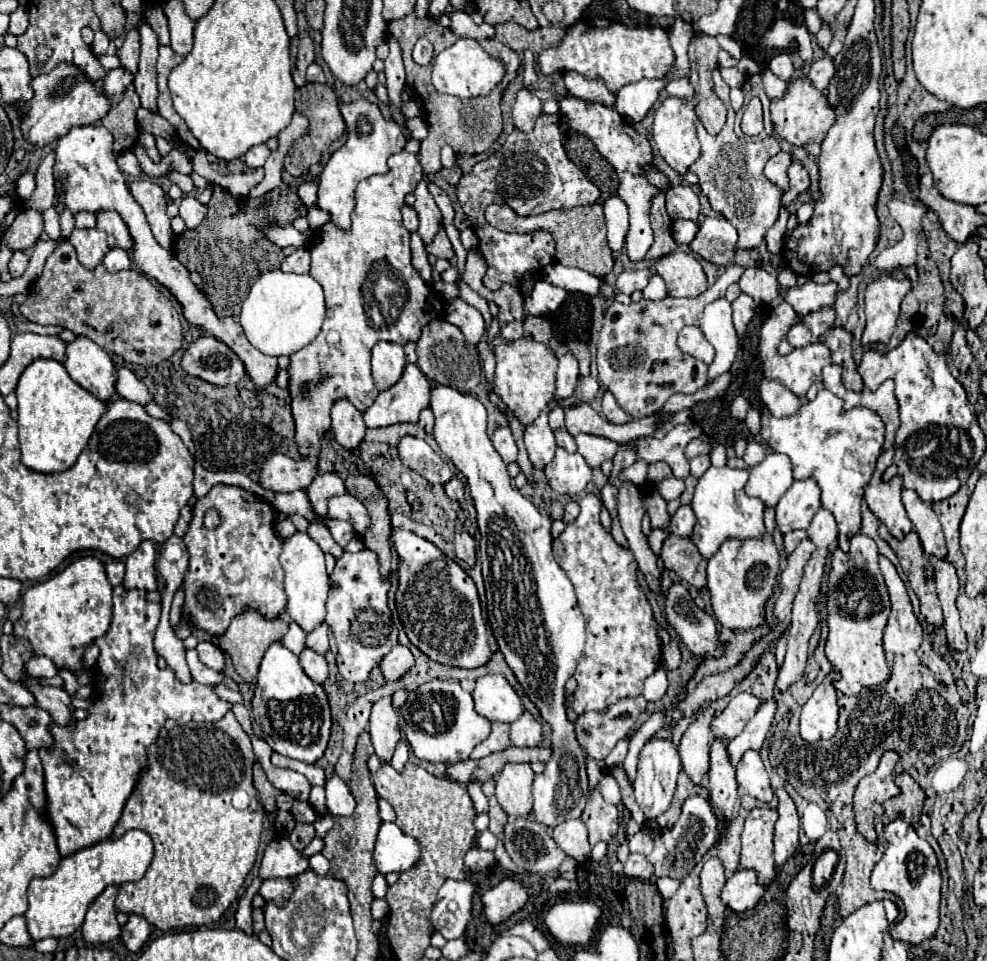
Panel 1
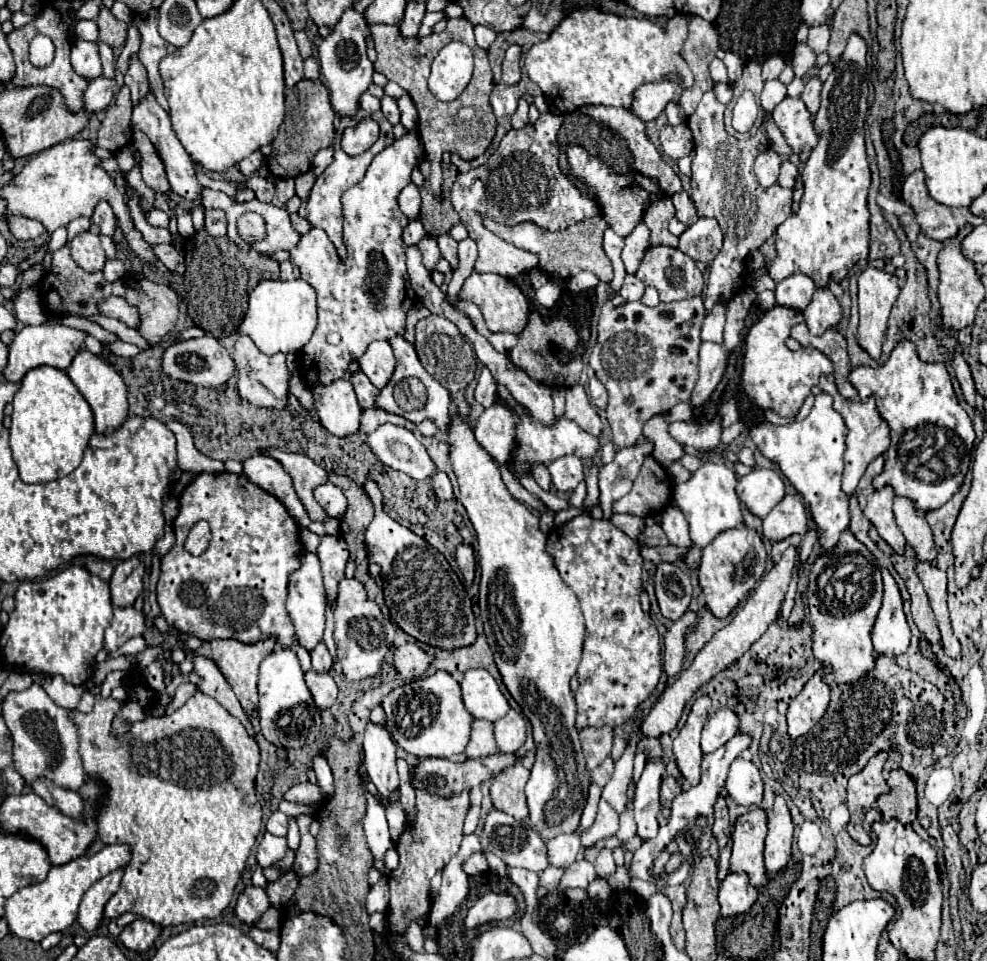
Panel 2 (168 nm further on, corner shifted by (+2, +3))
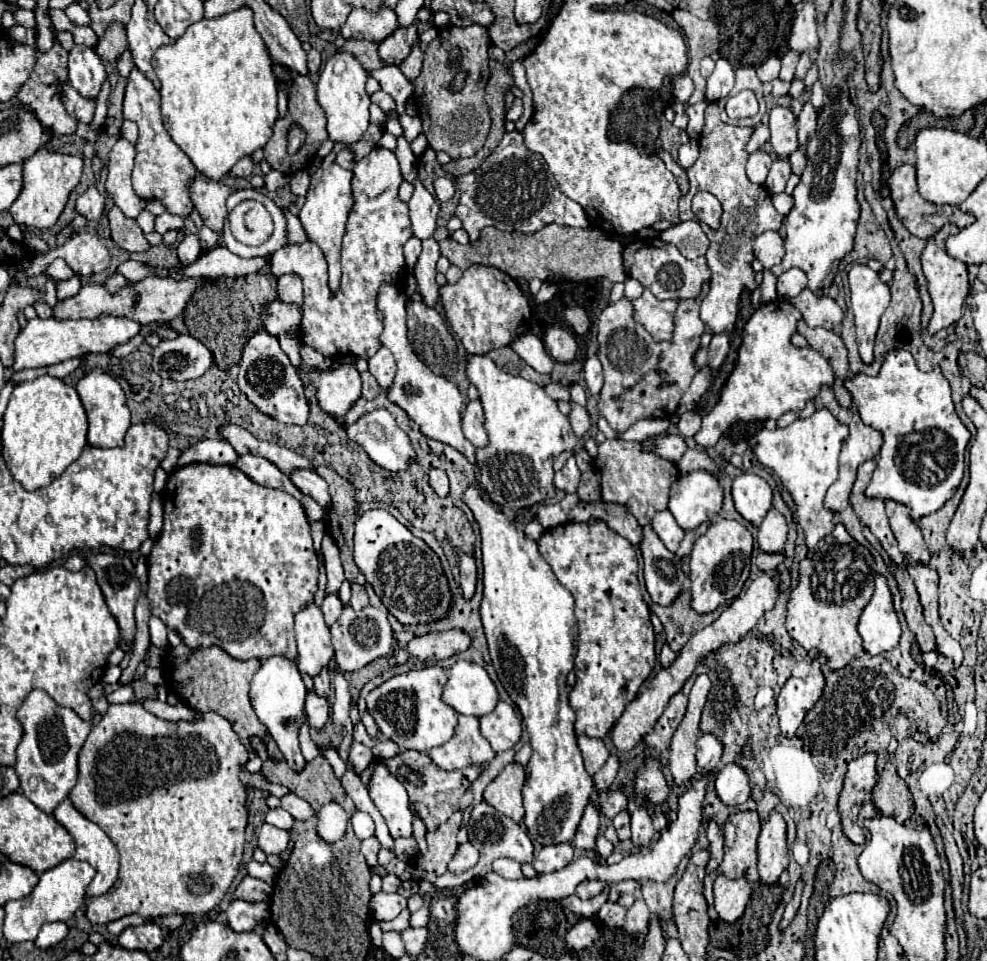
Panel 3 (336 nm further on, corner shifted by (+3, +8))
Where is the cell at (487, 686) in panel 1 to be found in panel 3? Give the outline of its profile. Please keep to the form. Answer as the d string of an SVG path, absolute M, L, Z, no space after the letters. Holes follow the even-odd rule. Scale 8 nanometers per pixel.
M456 661L448 671L448 683L442 699L460 715L482 717L496 709L500 695L482 665Z

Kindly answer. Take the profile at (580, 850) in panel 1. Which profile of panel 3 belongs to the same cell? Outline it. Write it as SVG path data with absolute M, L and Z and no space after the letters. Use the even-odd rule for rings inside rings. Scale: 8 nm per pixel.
M556 843L556 845L546 845L542 851L534 857L532 865L538 873L550 873L566 867L574 857L574 849L570 843Z

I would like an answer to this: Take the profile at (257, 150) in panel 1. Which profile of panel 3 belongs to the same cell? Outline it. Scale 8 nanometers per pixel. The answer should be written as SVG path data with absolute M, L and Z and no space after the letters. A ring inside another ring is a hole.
M242 157L242 159L234 165L232 175L236 175L236 177L248 177L248 175L252 175L252 171L254 171L254 161L252 161L252 157Z

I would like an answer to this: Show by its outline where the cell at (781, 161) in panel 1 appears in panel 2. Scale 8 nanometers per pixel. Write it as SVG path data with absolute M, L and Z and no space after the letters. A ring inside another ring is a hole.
M767 148L765 152L761 152L755 160L755 166L753 166L753 174L757 176L757 182L761 186L773 186L777 182L777 176L779 176L779 166L781 166L781 156Z

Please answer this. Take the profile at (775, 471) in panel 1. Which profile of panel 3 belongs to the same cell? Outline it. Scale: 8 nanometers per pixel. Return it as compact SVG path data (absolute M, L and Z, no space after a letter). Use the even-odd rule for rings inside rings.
M742 473L734 479L732 497L738 513L756 527L772 507L772 487L766 483L766 479L754 473Z

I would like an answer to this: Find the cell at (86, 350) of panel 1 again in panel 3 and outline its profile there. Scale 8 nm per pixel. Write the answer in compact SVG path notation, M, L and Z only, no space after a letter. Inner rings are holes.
M92 369L78 379L76 391L82 399L82 405L88 417L88 443L98 445L98 447L122 445L124 433L130 427L130 409L126 405L126 395L120 383L104 369Z

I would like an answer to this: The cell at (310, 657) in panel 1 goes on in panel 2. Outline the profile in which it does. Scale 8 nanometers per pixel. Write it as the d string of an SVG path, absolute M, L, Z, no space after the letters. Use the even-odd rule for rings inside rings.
M311 670L305 674L305 682L307 682L307 688L309 688L313 700L315 700L317 710L325 710L335 704L337 684L333 682L333 678L329 674L317 674Z

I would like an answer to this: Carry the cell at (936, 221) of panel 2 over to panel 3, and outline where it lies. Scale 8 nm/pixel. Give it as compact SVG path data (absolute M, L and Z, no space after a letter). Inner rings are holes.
M914 165L898 167L888 179L888 187L890 197L896 205L898 219L912 235L920 239L930 239L934 233L938 233L938 229L942 229L942 225L948 223L946 209L926 201L918 193Z

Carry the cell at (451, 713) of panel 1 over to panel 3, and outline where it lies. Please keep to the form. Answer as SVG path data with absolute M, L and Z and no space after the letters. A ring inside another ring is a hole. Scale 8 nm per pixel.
M440 665L396 675L380 687L376 687L374 691L370 691L370 695L366 697L368 711L372 713L376 725L388 739L392 739L404 749L426 753L450 741L458 727L458 711L442 699L446 681L446 669L442 669Z

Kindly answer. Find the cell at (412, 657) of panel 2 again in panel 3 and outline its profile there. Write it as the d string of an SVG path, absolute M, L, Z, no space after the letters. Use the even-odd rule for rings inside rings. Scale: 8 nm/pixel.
M450 631L450 633L428 633L422 637L414 637L406 651L408 657L416 657L422 663L436 663L442 659L450 659L456 653L466 651L470 645L470 637L464 631Z

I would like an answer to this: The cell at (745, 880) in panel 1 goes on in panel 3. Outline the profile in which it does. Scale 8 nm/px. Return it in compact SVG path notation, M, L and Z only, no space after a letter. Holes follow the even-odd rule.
M718 873L714 881L714 909L722 921L736 921L742 917L752 895L752 885L746 879L728 879Z

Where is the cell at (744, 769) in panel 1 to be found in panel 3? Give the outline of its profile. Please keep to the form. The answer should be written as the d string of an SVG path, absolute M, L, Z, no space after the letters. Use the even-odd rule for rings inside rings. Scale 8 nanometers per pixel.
M736 763L724 765L716 773L716 793L728 807L742 805L750 799L750 777L744 767Z

